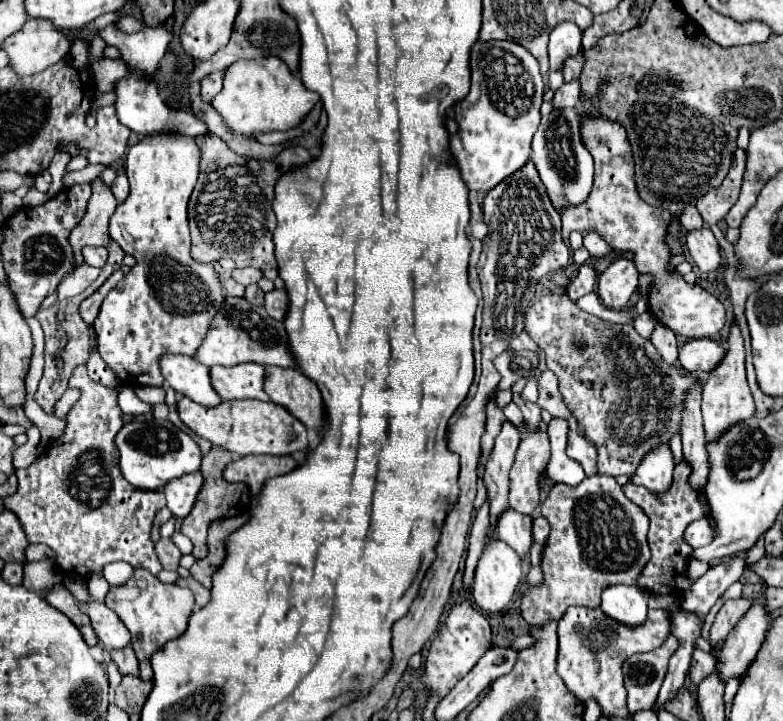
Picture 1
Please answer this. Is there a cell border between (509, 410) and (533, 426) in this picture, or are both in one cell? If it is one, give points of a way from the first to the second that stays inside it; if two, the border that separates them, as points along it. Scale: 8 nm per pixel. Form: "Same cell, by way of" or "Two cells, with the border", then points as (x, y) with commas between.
Two cells, with the border (513, 401), (517, 403), (517, 406), (519, 406), (521, 412), (523, 413), (524, 424)

